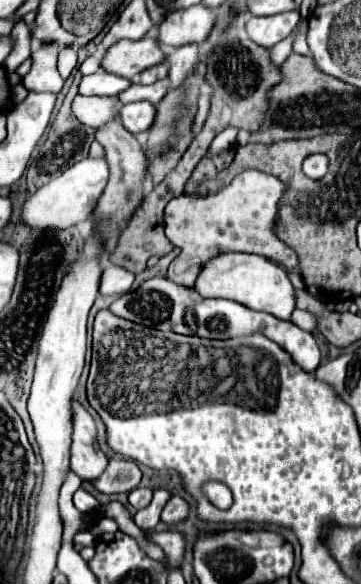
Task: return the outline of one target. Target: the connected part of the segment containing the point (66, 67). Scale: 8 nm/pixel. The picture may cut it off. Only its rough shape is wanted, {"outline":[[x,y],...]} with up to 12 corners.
{"outline":[[64,46],[58,70],[68,78],[78,62],[78,46]]}

